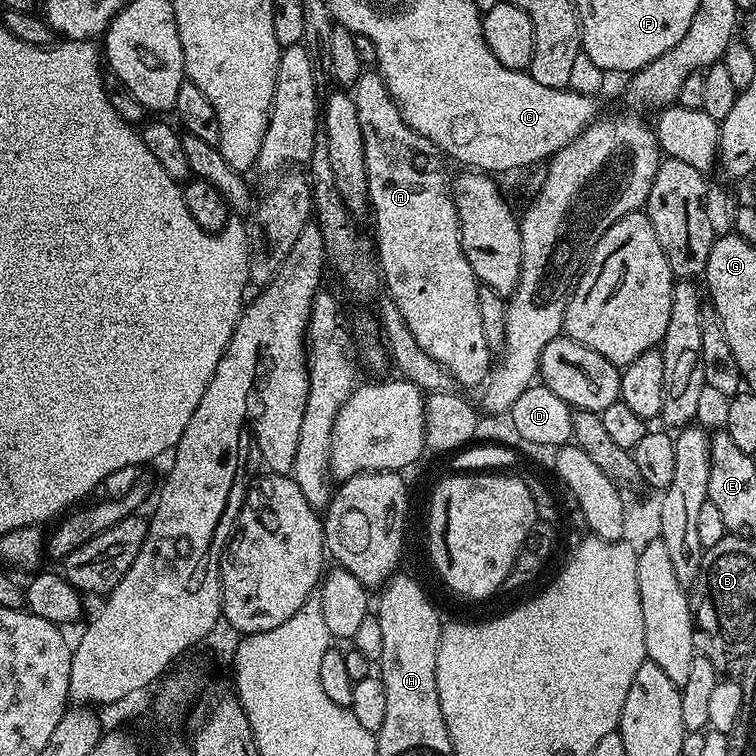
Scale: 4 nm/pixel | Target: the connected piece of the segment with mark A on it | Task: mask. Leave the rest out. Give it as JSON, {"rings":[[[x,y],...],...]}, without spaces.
{"rings":[[[361,71],[350,95],[354,106],[358,106],[358,122],[362,122],[364,131],[368,202],[372,224],[376,227],[374,252],[382,269],[387,295],[398,306],[402,318],[406,318],[410,334],[418,338],[418,346],[422,346],[430,358],[438,361],[455,378],[461,389],[472,388],[475,384],[476,387],[483,385],[494,363],[494,354],[486,346],[486,337],[482,331],[482,314],[478,311],[481,287],[462,250],[458,210],[452,201],[449,181],[444,181],[440,172],[423,172],[416,168],[412,161],[412,148],[404,141],[413,139],[414,133],[402,118],[379,71]]]}

